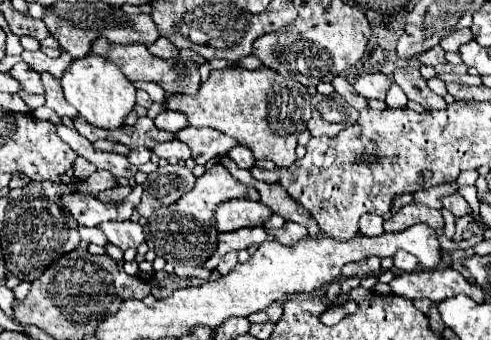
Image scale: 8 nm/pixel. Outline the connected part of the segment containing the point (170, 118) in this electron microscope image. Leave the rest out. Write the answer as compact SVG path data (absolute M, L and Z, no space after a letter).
M171 110L161 112L153 122L155 122L161 130L167 130L167 132L179 132L179 130L183 130L185 126L189 126L187 116L185 116L183 112L171 112Z

